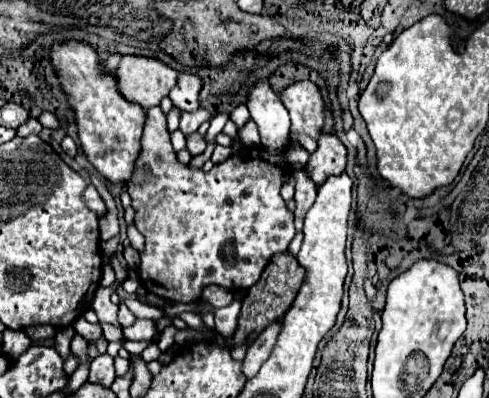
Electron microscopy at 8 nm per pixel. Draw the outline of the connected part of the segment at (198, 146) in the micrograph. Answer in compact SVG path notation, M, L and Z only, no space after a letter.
M191 133L191 135L187 135L187 149L189 149L189 153L195 157L195 155L201 155L203 151L205 151L205 141L203 141L203 137L199 135L199 133Z

